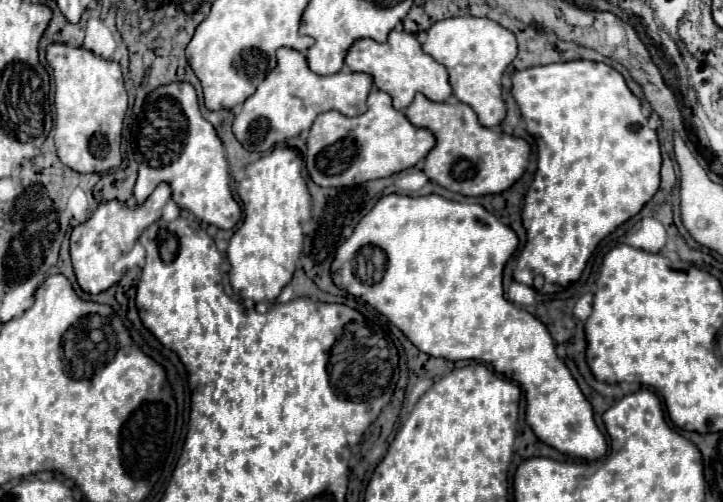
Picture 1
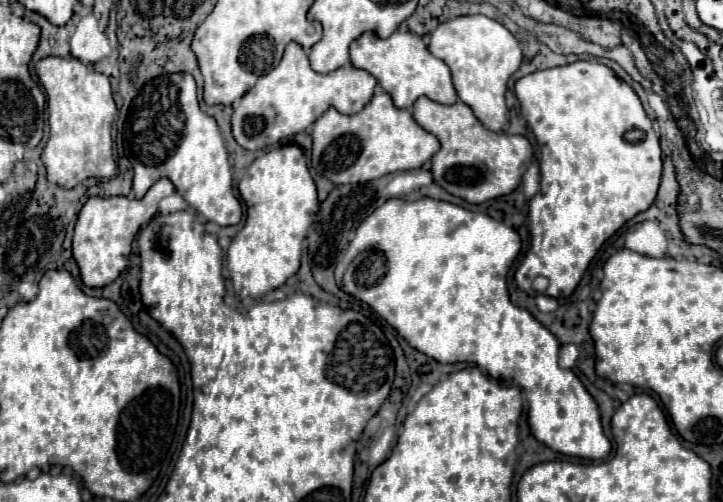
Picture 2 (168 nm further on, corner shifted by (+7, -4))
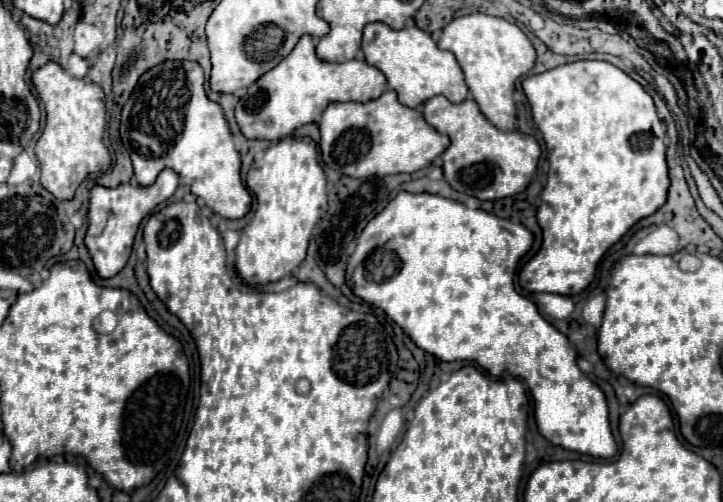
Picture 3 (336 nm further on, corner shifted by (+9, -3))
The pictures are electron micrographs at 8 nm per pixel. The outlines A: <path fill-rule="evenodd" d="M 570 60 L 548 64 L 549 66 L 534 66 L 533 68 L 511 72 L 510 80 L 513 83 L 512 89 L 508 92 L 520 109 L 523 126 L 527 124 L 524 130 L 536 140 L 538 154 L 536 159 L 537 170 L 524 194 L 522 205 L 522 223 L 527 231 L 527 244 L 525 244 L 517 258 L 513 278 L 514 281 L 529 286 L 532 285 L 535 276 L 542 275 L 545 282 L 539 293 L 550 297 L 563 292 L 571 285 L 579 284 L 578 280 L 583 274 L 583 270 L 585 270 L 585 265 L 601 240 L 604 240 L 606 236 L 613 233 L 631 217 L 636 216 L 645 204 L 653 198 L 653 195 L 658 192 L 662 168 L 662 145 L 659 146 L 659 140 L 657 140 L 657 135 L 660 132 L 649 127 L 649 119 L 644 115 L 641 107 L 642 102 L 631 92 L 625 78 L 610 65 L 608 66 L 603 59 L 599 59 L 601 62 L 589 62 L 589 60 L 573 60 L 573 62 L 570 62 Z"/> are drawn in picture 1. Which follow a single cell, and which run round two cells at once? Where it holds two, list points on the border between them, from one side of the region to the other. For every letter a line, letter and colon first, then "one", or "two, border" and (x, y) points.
A: one

